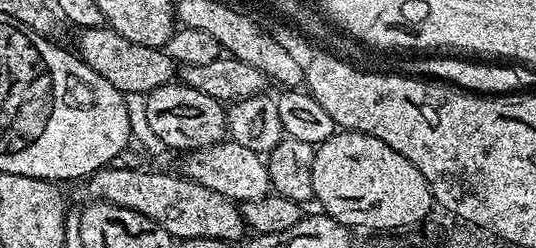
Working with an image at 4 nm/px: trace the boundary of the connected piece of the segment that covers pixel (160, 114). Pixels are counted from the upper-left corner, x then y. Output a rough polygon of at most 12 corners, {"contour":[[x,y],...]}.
{"contour":[[172,82],[146,93],[164,149],[223,143],[220,101]]}

